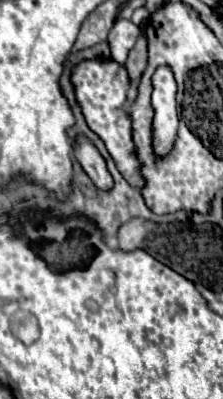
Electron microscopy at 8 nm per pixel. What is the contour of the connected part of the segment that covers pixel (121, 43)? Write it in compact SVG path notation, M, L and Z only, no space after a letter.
M129 19L115 21L115 25L113 25L113 29L107 37L107 43L109 43L109 49L111 49L111 61L123 65L127 61L129 49L135 45L139 33L141 31L133 21L129 21Z

